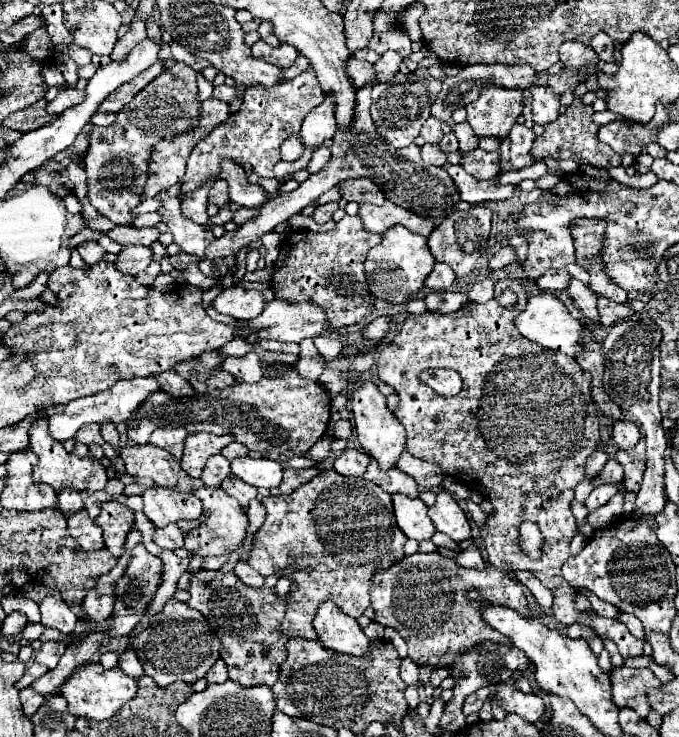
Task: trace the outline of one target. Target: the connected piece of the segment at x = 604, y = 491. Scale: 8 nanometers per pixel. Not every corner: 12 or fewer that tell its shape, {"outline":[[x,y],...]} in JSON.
{"outline":[[616,486],[594,488],[586,508],[604,506],[616,492]]}

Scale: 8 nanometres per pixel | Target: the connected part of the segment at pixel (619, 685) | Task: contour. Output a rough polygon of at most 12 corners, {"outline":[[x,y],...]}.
{"outline":[[614,668],[612,700],[642,718],[650,706],[646,690],[662,682],[650,668]]}

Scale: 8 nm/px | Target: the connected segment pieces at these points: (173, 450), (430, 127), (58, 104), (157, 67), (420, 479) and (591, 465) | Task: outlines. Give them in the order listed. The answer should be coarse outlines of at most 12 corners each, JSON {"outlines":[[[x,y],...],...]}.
{"outlines":[[[160,428],[150,444],[168,450],[182,460],[184,428]],[[430,116],[422,126],[426,142],[440,142],[442,128],[436,116]],[[64,88],[48,102],[50,114],[62,114],[84,96],[82,90]],[[156,60],[128,84],[116,88],[100,112],[120,112],[152,78],[164,70]],[[404,450],[396,468],[410,474],[422,488],[438,486],[444,478],[436,464]],[[599,449],[588,457],[586,473],[595,476],[603,469],[609,456]]]}

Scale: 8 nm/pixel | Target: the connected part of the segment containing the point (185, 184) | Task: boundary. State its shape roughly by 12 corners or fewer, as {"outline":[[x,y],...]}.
{"outline":[[316,72],[252,86],[190,152],[180,194],[220,160],[274,178],[280,144],[324,100]]}

